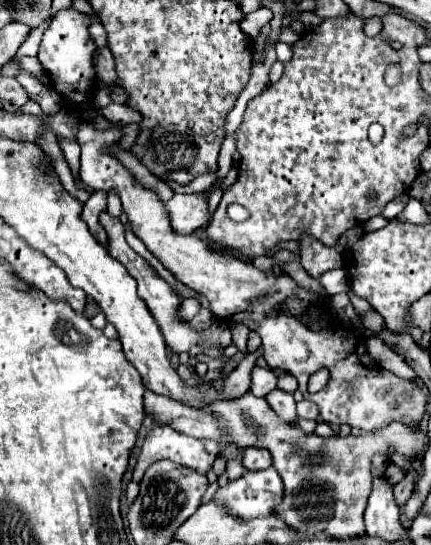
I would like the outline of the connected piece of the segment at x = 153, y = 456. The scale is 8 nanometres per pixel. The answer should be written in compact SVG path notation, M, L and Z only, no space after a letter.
M168 426L154 428L144 440L136 468L132 472L132 480L140 482L146 468L164 458L206 474L206 470L216 460L218 450L220 450L218 444L212 440L198 440L192 436L184 436Z

